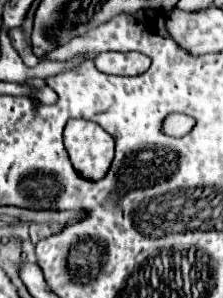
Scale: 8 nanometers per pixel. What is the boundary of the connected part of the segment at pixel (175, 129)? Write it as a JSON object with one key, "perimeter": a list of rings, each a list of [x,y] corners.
{"perimeter":[[[181,113],[173,115],[173,117],[167,117],[165,125],[163,125],[165,133],[169,133],[171,137],[183,137],[189,131],[189,127],[193,127],[193,119],[185,117]]]}

